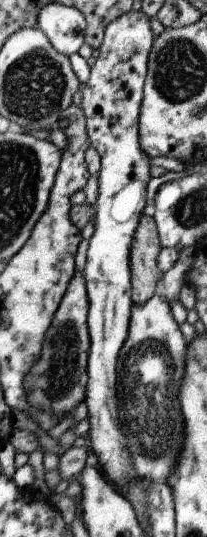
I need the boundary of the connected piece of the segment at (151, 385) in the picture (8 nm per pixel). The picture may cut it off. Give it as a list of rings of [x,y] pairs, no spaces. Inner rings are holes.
[[[159,291],[154,293],[144,303],[133,303],[130,308],[126,339],[118,354],[117,383],[115,384],[119,427],[127,439],[127,450],[130,452],[131,464],[135,469],[137,479],[150,477],[153,482],[164,481],[168,485],[175,480],[172,477],[172,465],[182,447],[182,417],[178,409],[176,389],[183,376],[187,344],[178,326],[170,313],[163,293]]]

